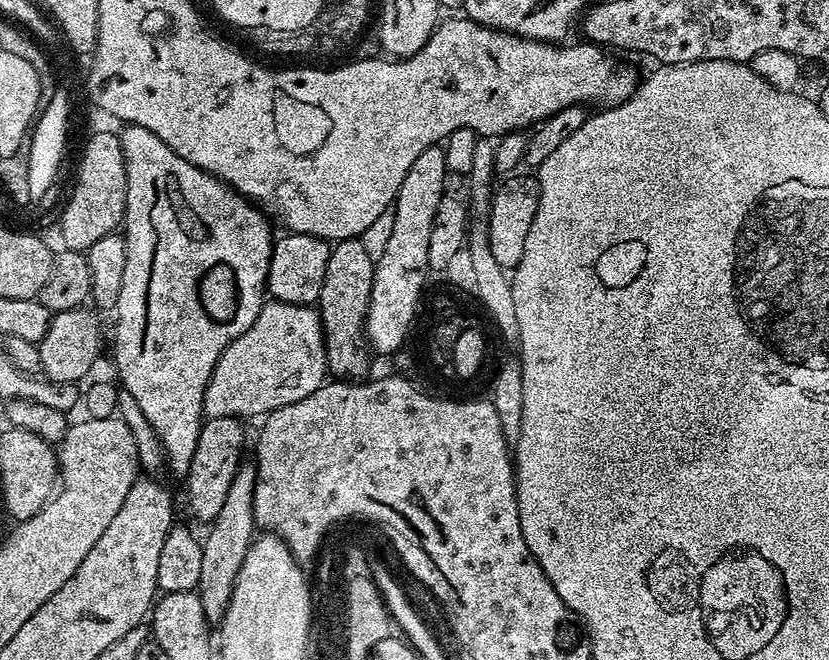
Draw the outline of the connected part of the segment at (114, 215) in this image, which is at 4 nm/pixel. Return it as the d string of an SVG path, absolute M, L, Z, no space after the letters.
M94 132L87 140L80 156L80 169L74 172L68 201L58 217L63 247L70 252L87 253L98 238L113 235L123 225L126 210L126 162L116 140L112 136L97 136Z

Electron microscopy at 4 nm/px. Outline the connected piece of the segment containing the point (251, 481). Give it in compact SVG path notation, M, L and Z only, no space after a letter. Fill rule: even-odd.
M241 463L234 474L234 482L230 482L230 494L226 494L226 502L222 505L218 518L212 521L207 529L208 537L203 537L202 540L202 574L198 591L202 610L206 610L206 618L212 626L219 625L224 619L226 610L230 606L230 598L234 594L238 570L242 570L242 562L246 558L248 549L252 547L254 533L258 528L254 514L255 485L255 463Z

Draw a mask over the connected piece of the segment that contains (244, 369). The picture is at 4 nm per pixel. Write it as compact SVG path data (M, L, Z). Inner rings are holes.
M269 299L262 306L258 318L254 318L250 330L234 338L234 342L230 342L226 350L222 350L214 366L214 374L206 386L204 415L209 420L227 416L263 418L282 406L290 406L290 402L302 402L306 394L314 394L314 390L325 384L328 375L326 329L319 311L307 304L291 304Z

